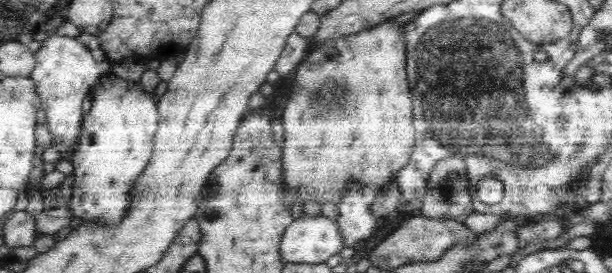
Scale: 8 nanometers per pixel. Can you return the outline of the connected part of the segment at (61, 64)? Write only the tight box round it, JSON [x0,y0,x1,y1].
[30,36,110,152]

